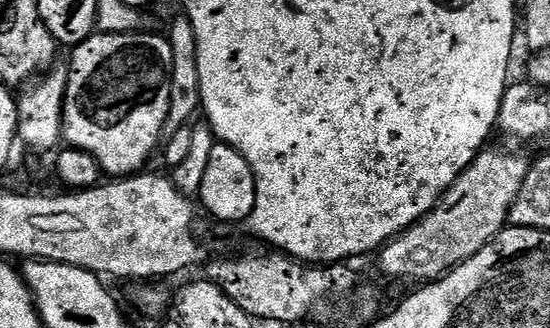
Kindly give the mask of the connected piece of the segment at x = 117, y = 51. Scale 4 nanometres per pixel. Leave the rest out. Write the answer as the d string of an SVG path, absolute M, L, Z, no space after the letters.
M95 33L71 50L62 138L69 146L92 153L110 177L141 172L164 139L170 108L172 49L165 34L146 34Z

